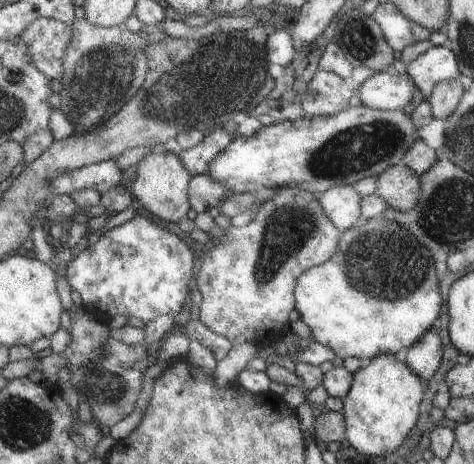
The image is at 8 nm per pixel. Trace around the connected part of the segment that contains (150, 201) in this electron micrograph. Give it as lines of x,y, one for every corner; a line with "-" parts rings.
155,148
150,156
146,156
138,164
132,194
150,213
168,222
179,224
187,218
190,210
193,209
190,192
193,178
191,171
188,170
179,154

